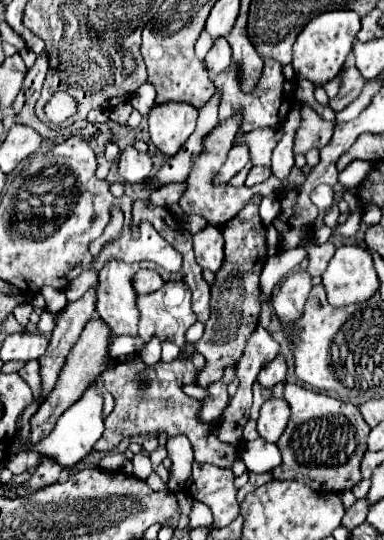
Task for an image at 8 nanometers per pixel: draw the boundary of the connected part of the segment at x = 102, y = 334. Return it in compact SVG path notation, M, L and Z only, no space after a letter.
M91 319L85 329L81 331L81 337L79 341L73 345L73 349L69 351L67 355L67 361L65 361L65 367L61 369L61 375L59 375L59 381L55 385L55 389L47 395L47 401L37 409L37 413L31 417L31 441L37 443L41 441L45 435L51 433L55 421L65 413L65 409L69 409L85 391L85 387L99 379L101 371L107 369L107 345L109 345L109 327L101 321L101 319Z

